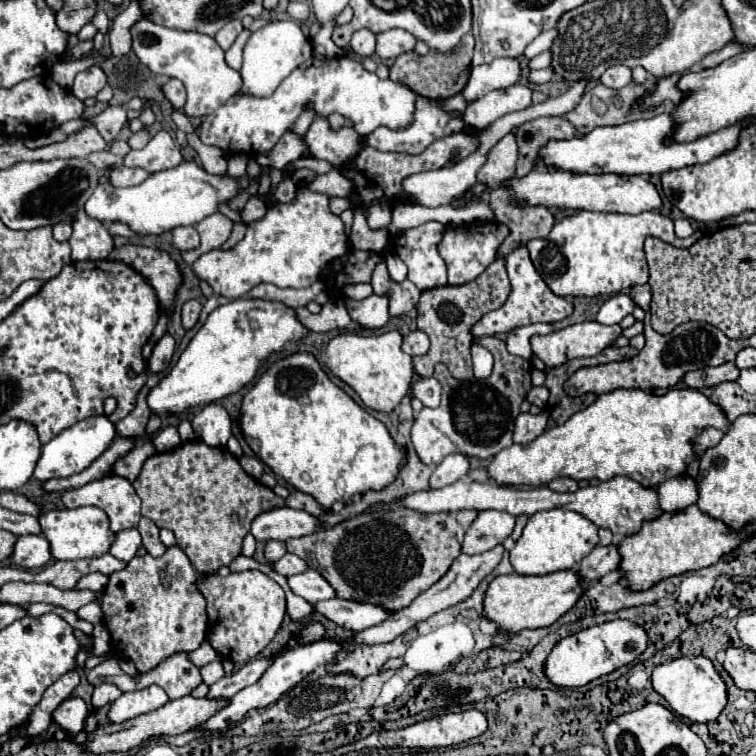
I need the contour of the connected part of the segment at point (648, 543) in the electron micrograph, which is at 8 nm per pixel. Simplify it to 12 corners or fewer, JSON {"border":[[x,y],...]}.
{"border":[[696,504],[620,544],[630,590],[716,564],[752,536]]}

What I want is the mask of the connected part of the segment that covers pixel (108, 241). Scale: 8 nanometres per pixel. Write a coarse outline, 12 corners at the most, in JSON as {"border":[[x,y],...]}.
{"border":[[76,212],[72,262],[106,260],[114,248],[106,226]]}

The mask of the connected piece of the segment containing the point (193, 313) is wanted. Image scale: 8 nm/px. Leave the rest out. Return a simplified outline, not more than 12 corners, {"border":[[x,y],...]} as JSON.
{"border":[[198,300],[182,306],[182,326],[190,330],[196,324],[200,310]]}

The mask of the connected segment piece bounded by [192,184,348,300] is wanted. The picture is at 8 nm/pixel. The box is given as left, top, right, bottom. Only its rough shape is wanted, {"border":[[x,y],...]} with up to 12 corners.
{"border":[[298,184],[234,248],[192,264],[234,300],[262,282],[308,288],[344,256],[330,196]]}

